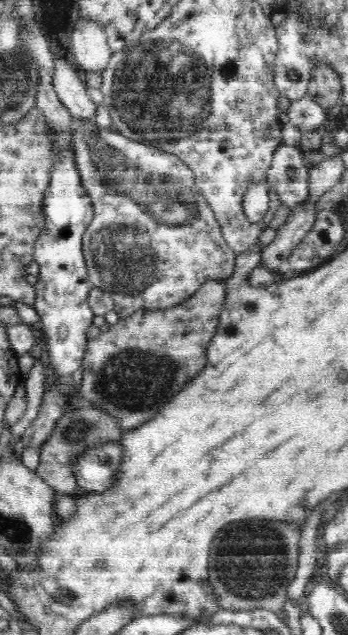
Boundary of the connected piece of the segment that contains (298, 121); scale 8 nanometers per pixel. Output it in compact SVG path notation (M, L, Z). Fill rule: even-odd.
M306 95L301 100L292 101L286 114L290 118L289 123L298 131L306 133L316 131L320 125L324 125L328 111L320 107L312 97Z

